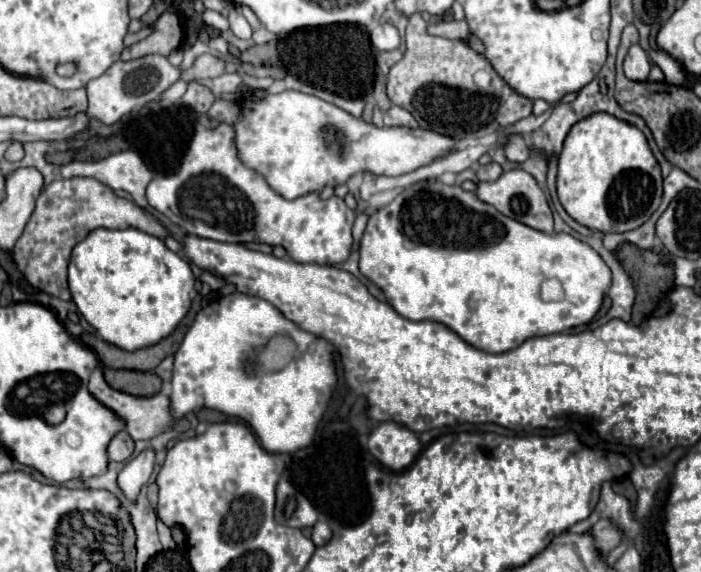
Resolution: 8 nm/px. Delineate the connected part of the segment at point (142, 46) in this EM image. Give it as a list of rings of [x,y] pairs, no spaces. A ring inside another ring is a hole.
[[[163,12],[155,22],[155,30],[145,40],[125,48],[121,52],[121,60],[133,60],[133,58],[141,58],[147,54],[169,56],[169,52],[179,48],[181,38],[183,38],[183,30],[181,30],[181,22],[177,14]]]

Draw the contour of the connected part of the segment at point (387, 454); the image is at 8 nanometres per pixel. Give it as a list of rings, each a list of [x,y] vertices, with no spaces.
[[[381,422],[369,434],[369,452],[383,466],[399,472],[421,452],[421,442],[407,426],[397,422]]]

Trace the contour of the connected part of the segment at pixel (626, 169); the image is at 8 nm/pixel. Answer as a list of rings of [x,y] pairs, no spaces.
[[[597,112],[573,124],[565,138],[559,154],[557,194],[567,214],[579,224],[603,234],[629,232],[647,222],[661,204],[661,166],[639,128]]]

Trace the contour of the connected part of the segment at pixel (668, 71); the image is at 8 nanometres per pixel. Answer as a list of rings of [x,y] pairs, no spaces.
[[[651,50],[649,54],[651,54],[651,60],[663,70],[665,80],[667,80],[669,84],[677,84],[677,86],[683,84],[683,68],[681,68],[681,64],[679,64],[677,60],[673,60],[673,58],[671,58],[669,54],[665,54],[663,50]]]

